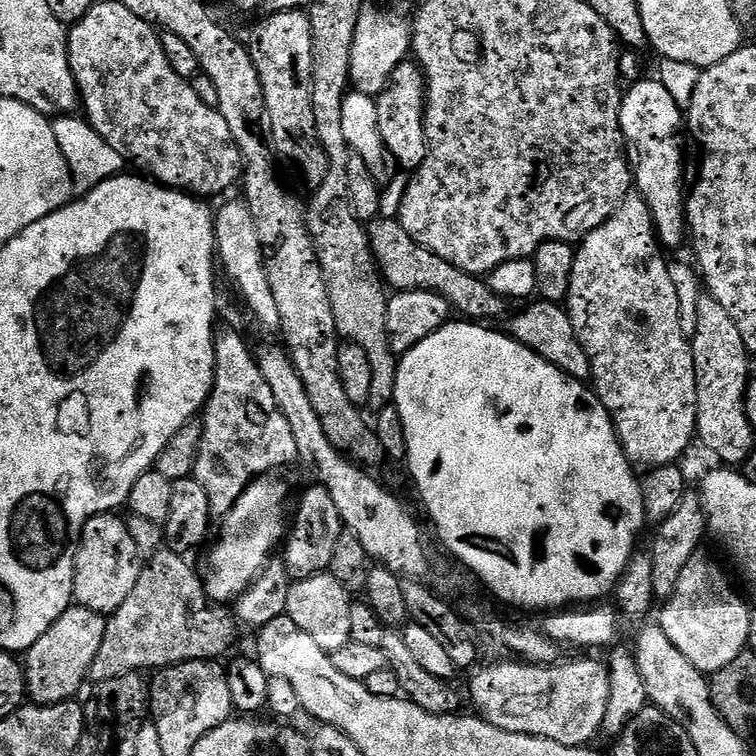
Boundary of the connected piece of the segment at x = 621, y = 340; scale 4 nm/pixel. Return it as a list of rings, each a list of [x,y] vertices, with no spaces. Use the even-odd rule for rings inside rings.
[[[629,194],[626,199],[614,210],[614,214],[598,230],[594,230],[589,236],[579,241],[574,258],[574,274],[570,274],[570,294],[566,301],[566,311],[570,322],[574,326],[574,334],[578,334],[578,342],[586,350],[586,354],[592,363],[591,387],[594,389],[596,397],[606,406],[610,414],[612,424],[616,427],[616,433],[620,439],[620,444],[624,447],[624,453],[633,465],[641,469],[652,468],[651,470],[664,470],[672,464],[688,447],[696,436],[696,407],[698,406],[698,390],[696,389],[696,371],[694,370],[694,354],[692,353],[692,341],[684,335],[682,322],[678,314],[678,290],[674,290],[674,282],[670,282],[669,261],[664,260],[666,255],[662,247],[660,238],[656,234],[656,223],[652,217],[650,206],[639,194]]]

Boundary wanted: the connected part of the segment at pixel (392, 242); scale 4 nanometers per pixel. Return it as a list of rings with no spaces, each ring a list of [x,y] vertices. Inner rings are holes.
[[[384,219],[371,221],[367,230],[372,259],[376,261],[377,269],[389,289],[398,292],[430,290],[434,294],[442,294],[457,313],[464,315],[461,317],[472,322],[496,322],[492,320],[505,315],[506,300],[494,292],[487,279],[470,274],[466,270],[458,270],[458,266],[446,262],[446,258],[438,258],[438,254],[426,250],[426,246],[406,234],[399,219]]]

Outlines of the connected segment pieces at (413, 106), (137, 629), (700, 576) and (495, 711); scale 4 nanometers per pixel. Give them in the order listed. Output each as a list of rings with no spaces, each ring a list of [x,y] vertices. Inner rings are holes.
[[[411,59],[402,61],[394,72],[386,91],[376,100],[378,128],[384,138],[389,157],[392,156],[404,168],[415,170],[428,156],[430,141],[426,127],[426,81],[424,70]]]
[[[167,546],[147,557],[146,563],[141,567],[140,577],[134,590],[108,620],[101,649],[98,650],[98,656],[94,660],[94,665],[91,666],[89,679],[93,683],[112,680],[130,673],[146,672],[146,669],[152,672],[186,661],[225,657],[223,655],[236,640],[237,617],[229,609],[229,613],[224,609],[227,607],[214,606],[202,576],[199,576],[184,560],[187,559],[181,553],[171,552]]]
[[[697,554],[686,562],[686,570],[682,570],[682,578],[678,578],[674,594],[663,605],[664,613],[658,617],[658,623],[666,638],[670,638],[696,669],[712,676],[745,653],[744,646],[750,642],[750,622],[754,612],[732,589],[719,562],[704,555]]]
[[[568,660],[558,664],[526,664],[523,662],[508,662],[512,664],[496,664],[493,668],[481,667],[475,673],[476,677],[472,680],[472,704],[481,720],[490,722],[494,726],[498,726],[502,730],[510,730],[514,734],[530,734],[531,736],[541,736],[542,738],[550,738],[554,742],[562,742],[562,746],[574,746],[582,748],[591,745],[592,739],[603,729],[604,719],[606,718],[606,706],[610,702],[610,674],[608,673],[607,663],[599,664],[596,660]]]

